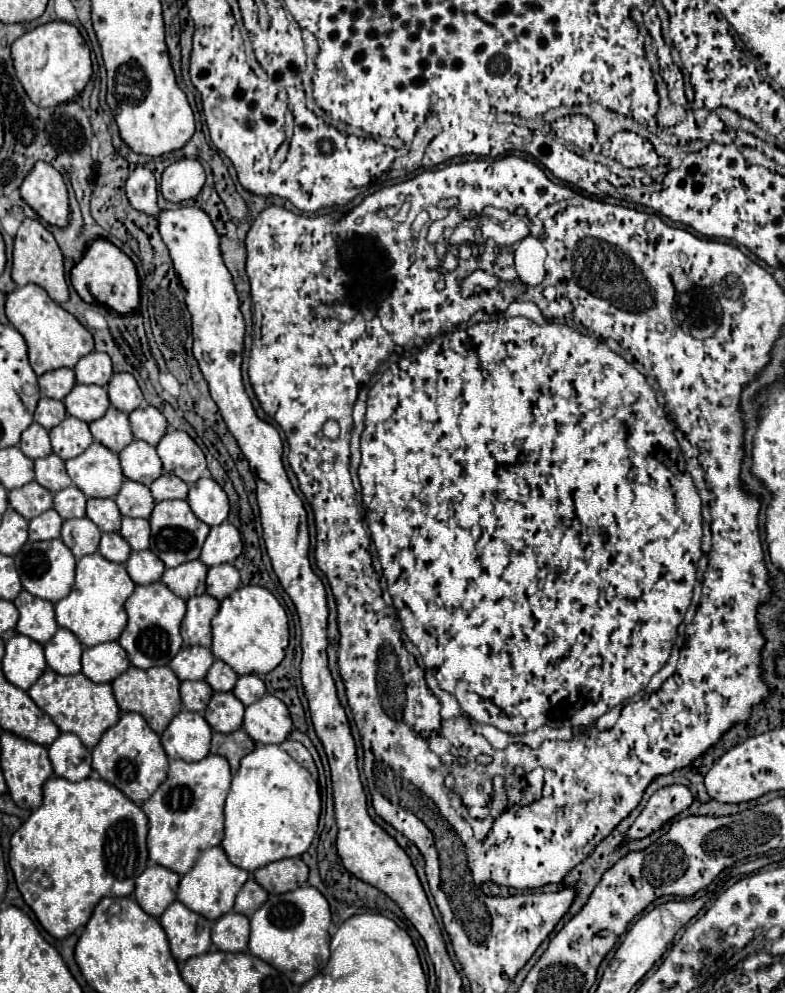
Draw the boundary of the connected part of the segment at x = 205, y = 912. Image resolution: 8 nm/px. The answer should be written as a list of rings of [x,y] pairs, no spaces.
[[[211,847],[211,849],[203,851],[201,857],[195,861],[193,869],[181,877],[181,883],[177,889],[177,899],[183,905],[187,905],[191,911],[203,915],[209,921],[215,921],[233,909],[235,897],[247,879],[249,879],[249,873],[245,869],[233,865],[221,847]]]

